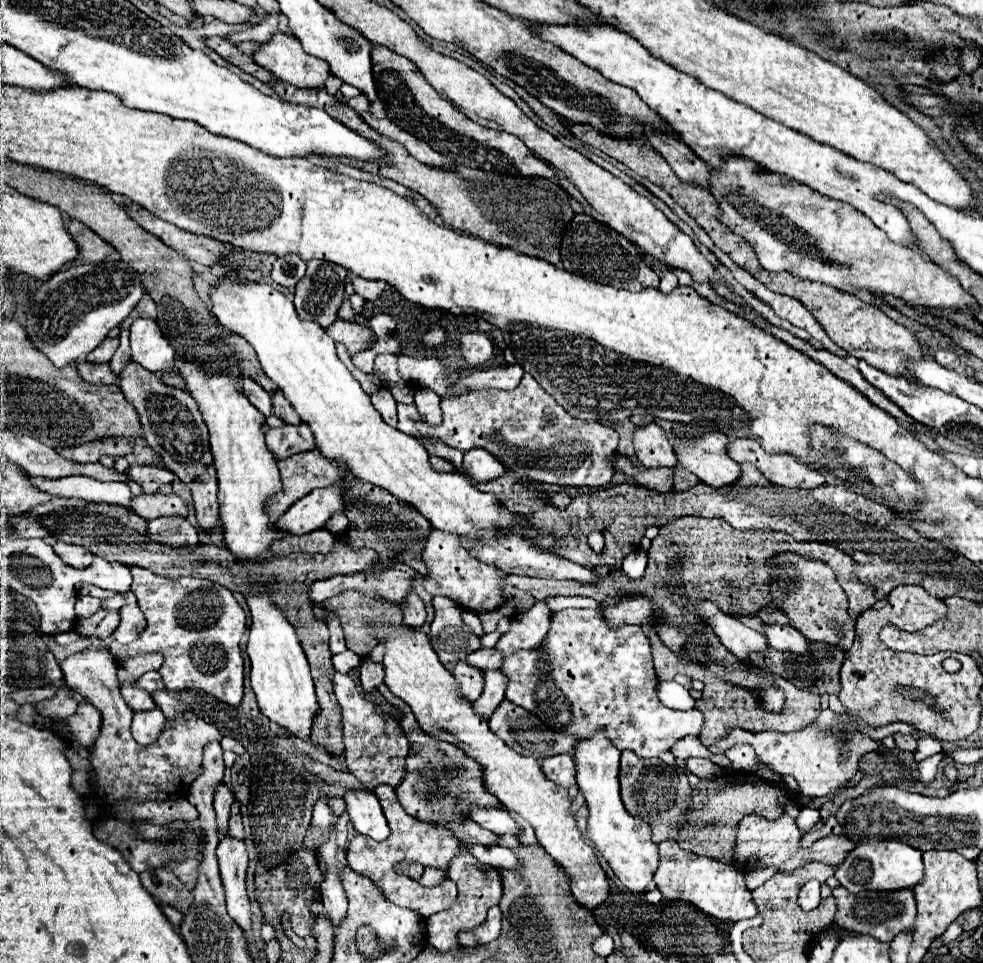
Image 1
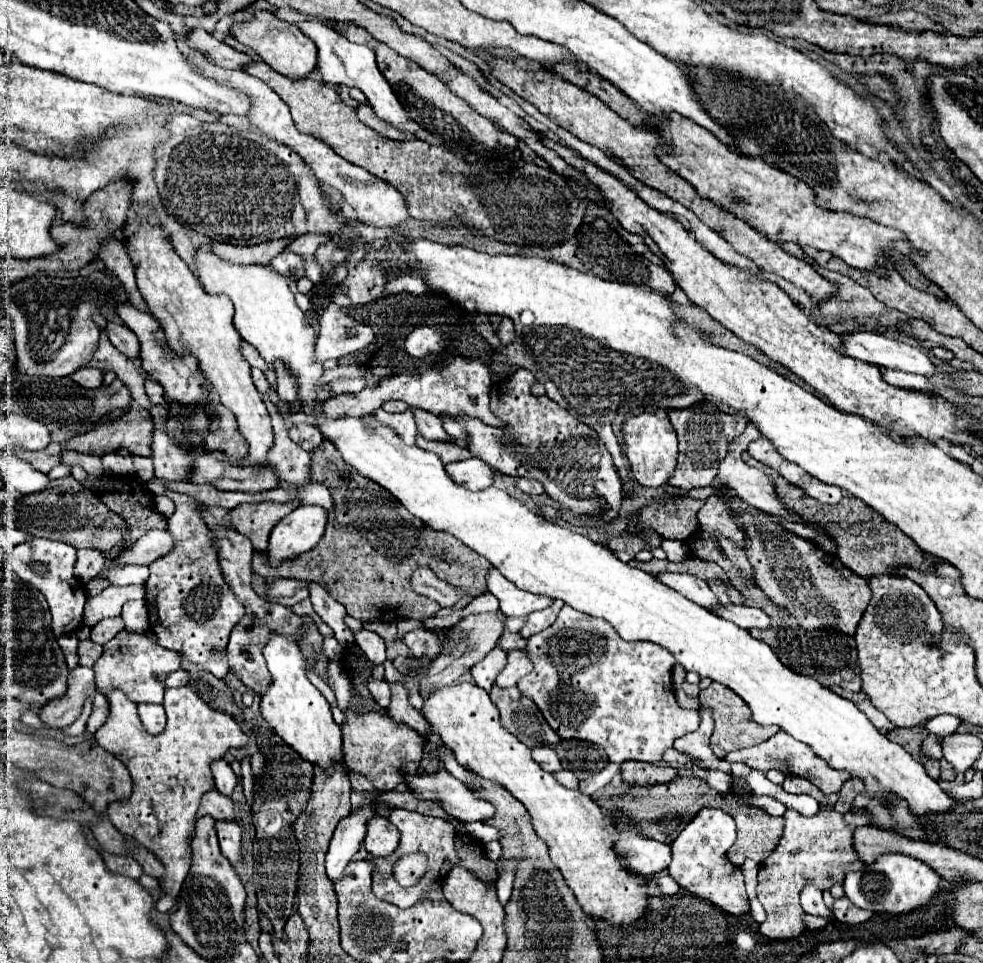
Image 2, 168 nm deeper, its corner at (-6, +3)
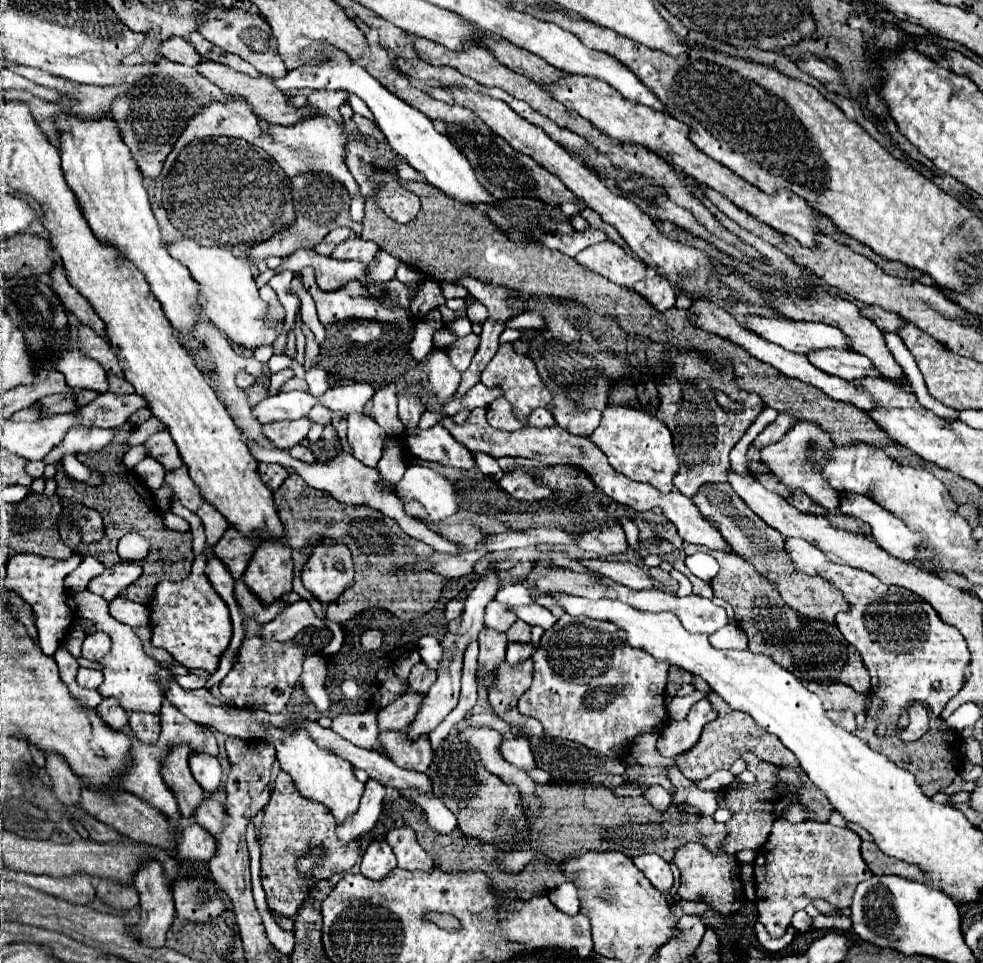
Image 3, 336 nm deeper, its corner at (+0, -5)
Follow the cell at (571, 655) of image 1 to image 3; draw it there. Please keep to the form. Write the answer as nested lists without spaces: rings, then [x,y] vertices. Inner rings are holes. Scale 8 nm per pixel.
[[[564,614],[550,630],[544,632],[540,646],[532,654],[532,662],[534,662],[534,682],[526,690],[526,694],[520,696],[518,710],[522,714],[536,718],[542,724],[546,736],[578,742],[586,748],[602,752],[612,762],[620,762],[626,768],[640,772],[642,766],[628,764],[628,758],[640,734],[644,732],[660,734],[660,730],[668,724],[666,674],[670,664],[654,660],[644,650],[630,648],[622,640],[620,630],[612,634],[610,622],[600,622],[586,616],[574,618],[570,614]]]

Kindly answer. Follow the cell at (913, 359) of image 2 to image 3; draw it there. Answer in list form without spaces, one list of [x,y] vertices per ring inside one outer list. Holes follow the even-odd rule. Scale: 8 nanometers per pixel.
[[[748,316],[746,324],[764,340],[782,346],[784,350],[810,354],[818,350],[852,350],[850,338],[834,326],[818,324],[818,322],[794,322],[784,316],[764,318],[764,316]]]

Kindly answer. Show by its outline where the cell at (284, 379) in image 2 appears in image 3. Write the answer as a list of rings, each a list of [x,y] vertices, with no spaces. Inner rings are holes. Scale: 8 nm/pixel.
[[[304,268],[300,272],[300,276],[302,276],[302,282],[304,282],[306,290],[314,298],[314,304],[316,304],[318,318],[320,318],[322,326],[336,324],[336,322],[350,320],[350,318],[370,318],[370,320],[380,320],[380,322],[394,322],[396,326],[400,326],[406,332],[408,332],[408,328],[412,330],[412,322],[408,320],[408,310],[404,310],[404,308],[390,308],[390,306],[378,302],[378,298],[368,294],[368,290],[360,282],[350,282],[342,290],[336,290],[336,292],[322,292],[322,290],[316,290],[316,284],[314,284],[314,278],[312,278],[312,270]]]

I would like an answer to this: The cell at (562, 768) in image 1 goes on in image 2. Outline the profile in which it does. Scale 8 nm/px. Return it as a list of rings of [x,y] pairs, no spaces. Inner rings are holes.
[[[534,746],[534,748],[532,748],[532,758],[540,764],[542,770],[546,770],[546,772],[550,772],[550,774],[562,770],[560,758],[556,756],[556,752],[554,752],[550,746]]]

